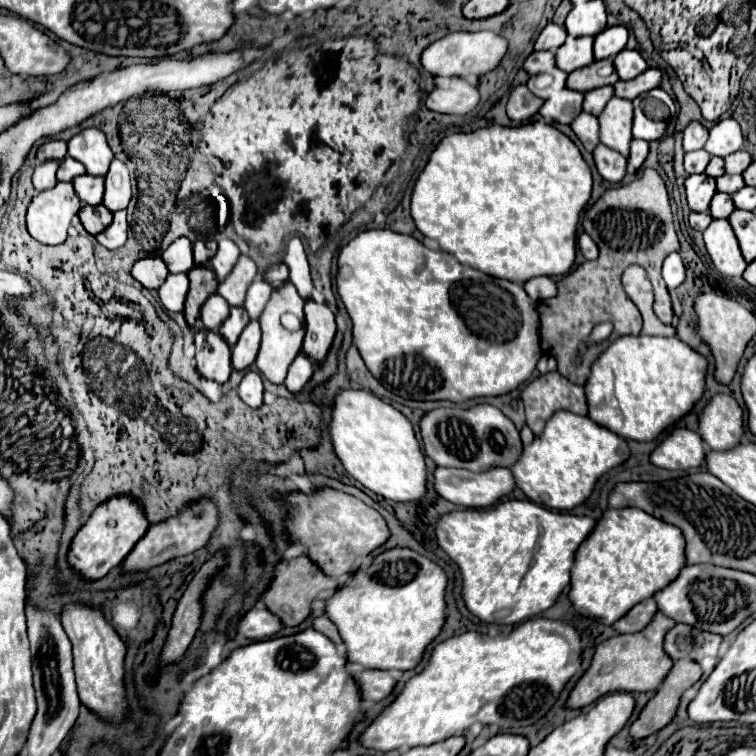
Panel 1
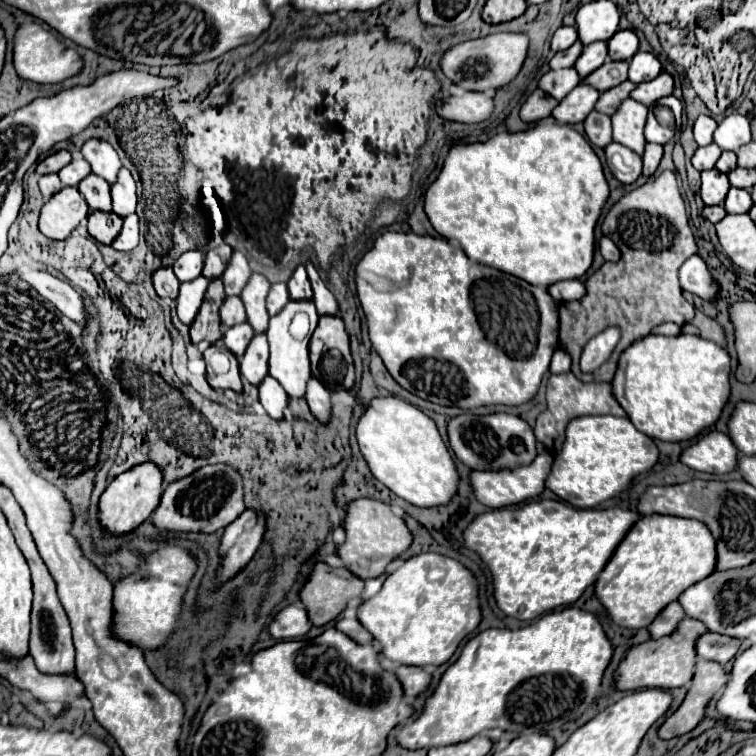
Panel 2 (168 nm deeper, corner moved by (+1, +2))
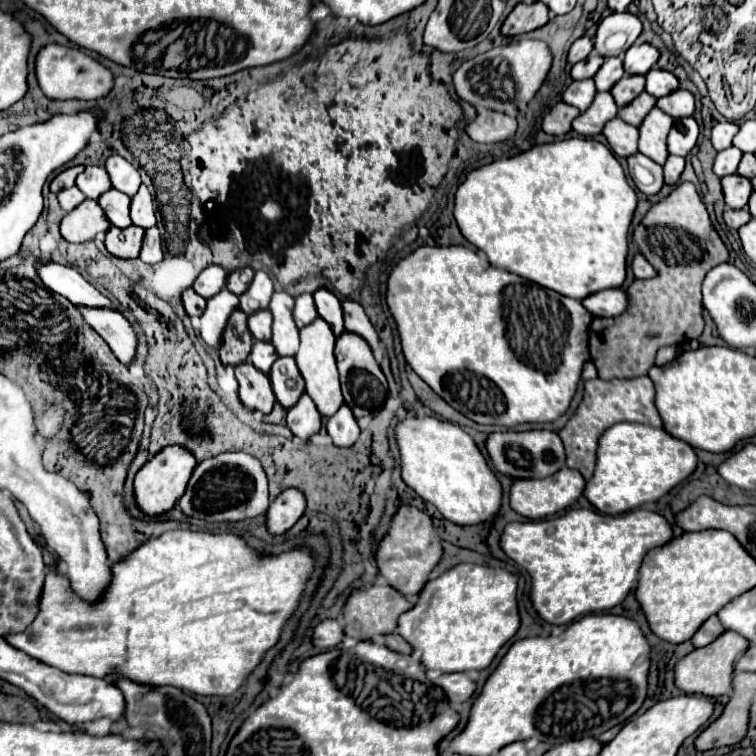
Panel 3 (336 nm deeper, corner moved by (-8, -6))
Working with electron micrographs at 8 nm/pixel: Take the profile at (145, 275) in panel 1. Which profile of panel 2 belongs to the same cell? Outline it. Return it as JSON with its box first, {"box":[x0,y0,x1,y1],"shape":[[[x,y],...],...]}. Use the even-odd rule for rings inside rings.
{"box":[151,266,179,298],"shape":[[[167,266],[167,268],[159,268],[151,274],[151,280],[153,280],[153,288],[155,292],[163,298],[177,298],[177,290],[179,290],[179,280],[177,276],[173,274],[173,270]]]}

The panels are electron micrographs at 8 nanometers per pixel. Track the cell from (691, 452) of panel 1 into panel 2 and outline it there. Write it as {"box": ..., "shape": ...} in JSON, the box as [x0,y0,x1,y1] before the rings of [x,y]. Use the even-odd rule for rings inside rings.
{"box":[679,432,737,474],"shape":[[[707,432],[695,444],[681,452],[679,462],[693,470],[725,474],[729,470],[735,470],[737,448],[723,432]]]}

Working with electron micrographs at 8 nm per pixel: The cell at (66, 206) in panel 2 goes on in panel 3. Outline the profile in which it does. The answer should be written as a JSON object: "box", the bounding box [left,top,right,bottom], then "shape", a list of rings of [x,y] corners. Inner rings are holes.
{"box":[60,200,112,242],"shape":[[[84,200],[70,214],[64,216],[60,232],[68,242],[88,242],[96,234],[106,232],[112,224],[96,200]]]}

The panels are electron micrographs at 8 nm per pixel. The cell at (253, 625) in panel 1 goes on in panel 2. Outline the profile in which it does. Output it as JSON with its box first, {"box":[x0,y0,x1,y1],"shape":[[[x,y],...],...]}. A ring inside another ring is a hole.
{"box":[267,604,311,640],"shape":[[[289,604],[277,612],[277,616],[267,626],[267,632],[277,640],[293,640],[303,636],[311,628],[305,608],[299,604]]]}

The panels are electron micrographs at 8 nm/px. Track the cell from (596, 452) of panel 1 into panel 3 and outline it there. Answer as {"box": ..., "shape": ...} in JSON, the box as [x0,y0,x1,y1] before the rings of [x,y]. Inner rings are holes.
{"box":[584,422,696,514],"shape":[[[620,422],[608,428],[600,438],[594,478],[588,480],[584,496],[604,514],[624,514],[666,496],[674,486],[686,480],[696,466],[696,448],[674,438],[664,428]]]}

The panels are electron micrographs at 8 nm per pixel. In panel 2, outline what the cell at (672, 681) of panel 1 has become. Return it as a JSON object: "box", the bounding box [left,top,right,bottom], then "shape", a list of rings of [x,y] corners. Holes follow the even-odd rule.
{"box":[657,660,727,740],"shape":[[[697,660],[695,674],[691,684],[687,686],[683,704],[675,712],[665,716],[663,724],[657,730],[657,736],[663,740],[669,740],[673,736],[681,736],[693,730],[703,718],[703,710],[711,694],[721,690],[725,682],[727,682],[727,674],[723,672],[721,664],[709,662],[709,660]]]}

